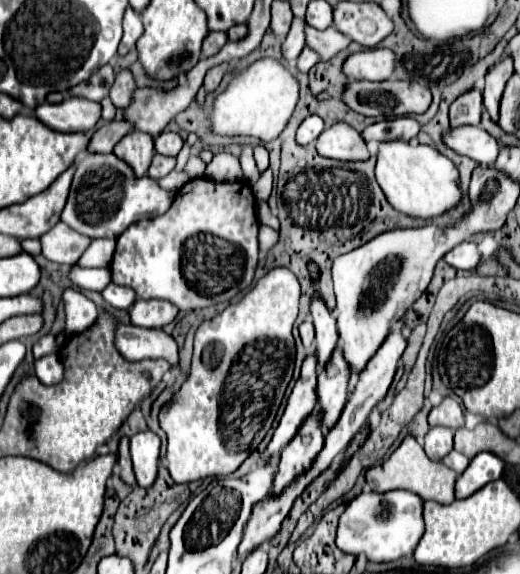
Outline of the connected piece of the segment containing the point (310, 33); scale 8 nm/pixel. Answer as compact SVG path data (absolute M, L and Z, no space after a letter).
M305 25L305 45L309 49L313 49L315 53L319 53L319 57L323 61L329 61L337 51L347 49L349 39L345 35L341 35L339 31L335 33L335 29L317 31L311 25Z

